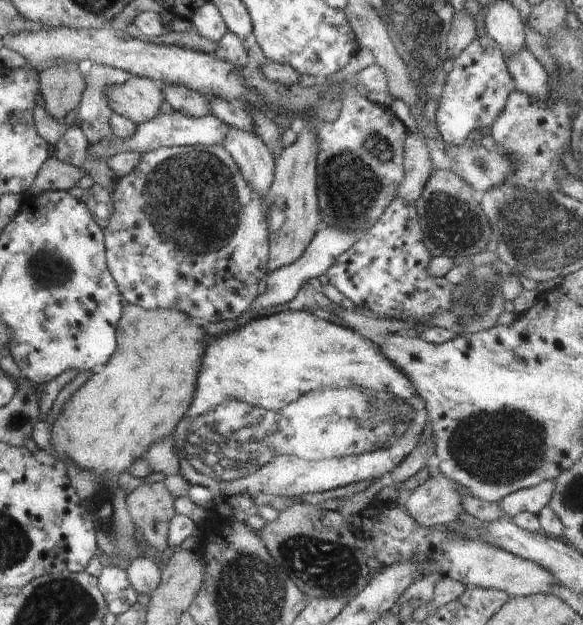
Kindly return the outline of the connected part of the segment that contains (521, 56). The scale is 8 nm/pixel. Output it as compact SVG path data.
M525 46L504 59L516 91L527 93L537 101L549 101L549 78L545 68Z

